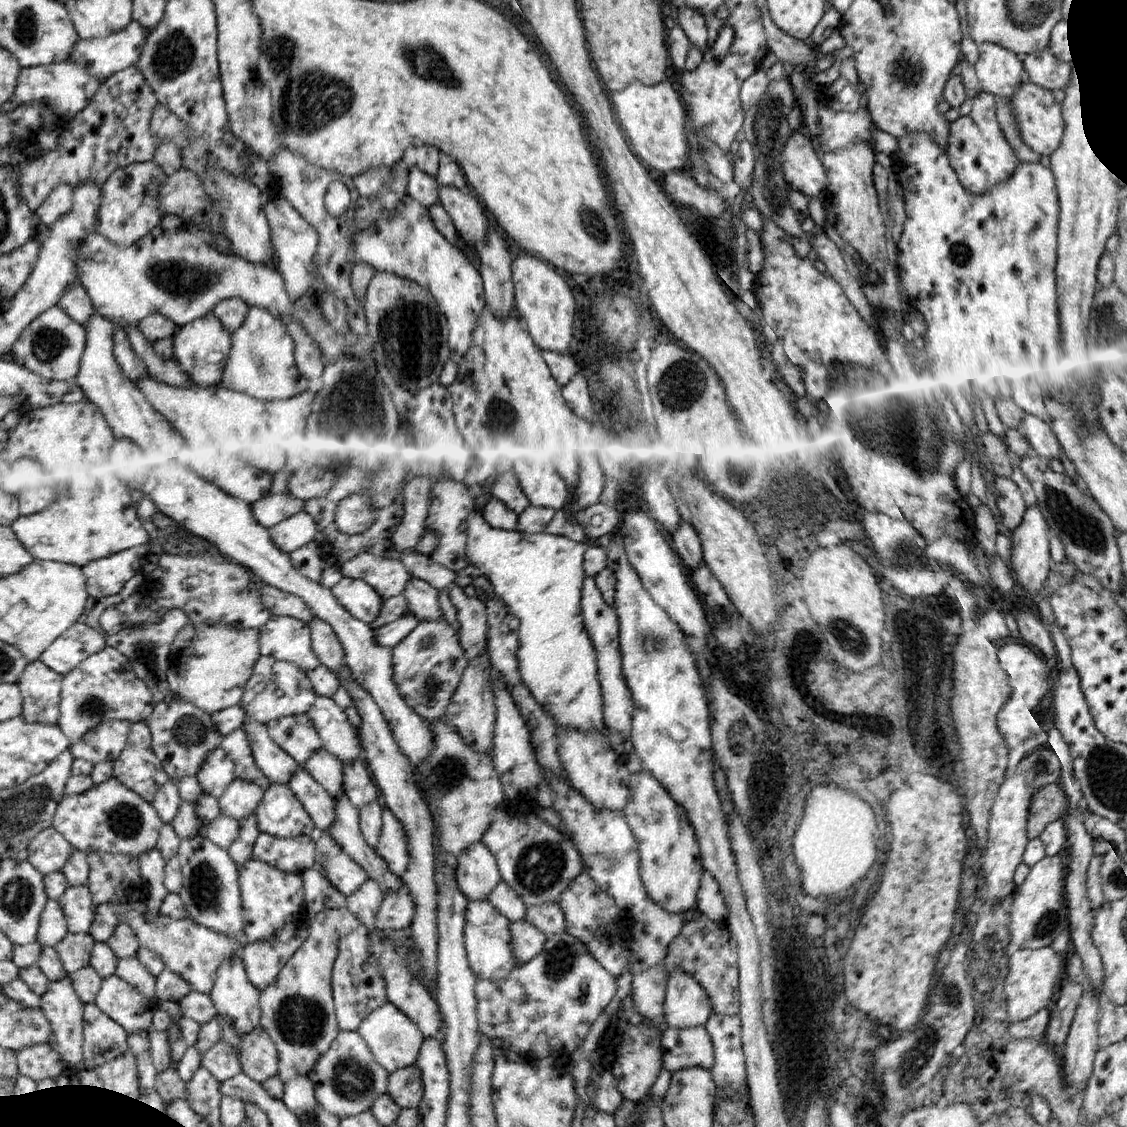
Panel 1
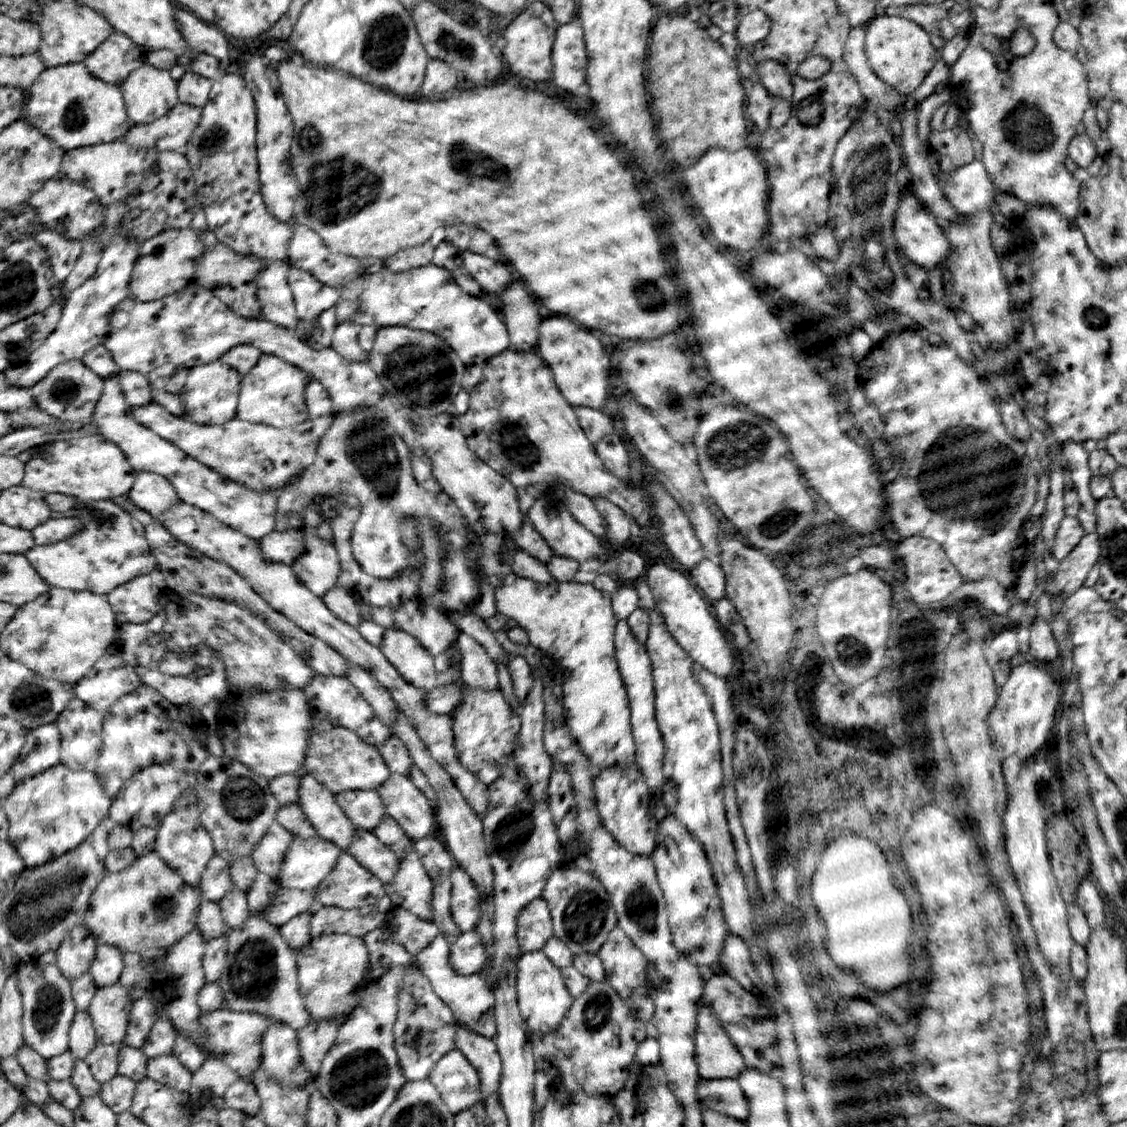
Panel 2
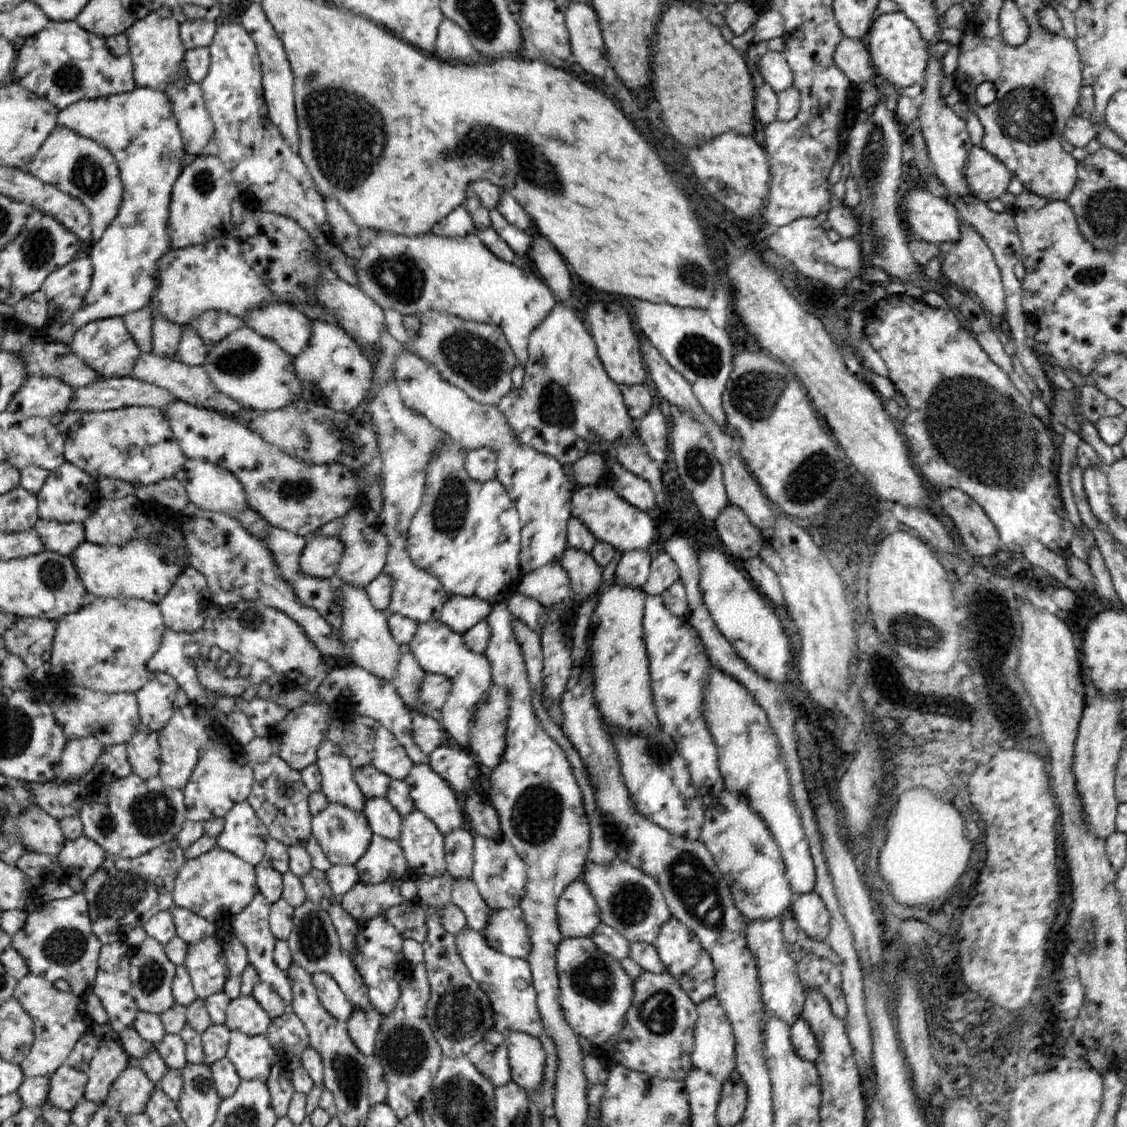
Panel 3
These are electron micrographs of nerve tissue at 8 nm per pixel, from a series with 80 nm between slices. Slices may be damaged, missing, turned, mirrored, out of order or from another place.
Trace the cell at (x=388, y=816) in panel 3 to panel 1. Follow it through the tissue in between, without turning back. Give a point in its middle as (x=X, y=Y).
(x=320, y=807)

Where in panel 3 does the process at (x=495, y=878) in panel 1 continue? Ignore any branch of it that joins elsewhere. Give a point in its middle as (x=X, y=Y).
(x=578, y=914)

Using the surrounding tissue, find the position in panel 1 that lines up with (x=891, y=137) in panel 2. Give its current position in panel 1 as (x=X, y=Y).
(x=789, y=80)

